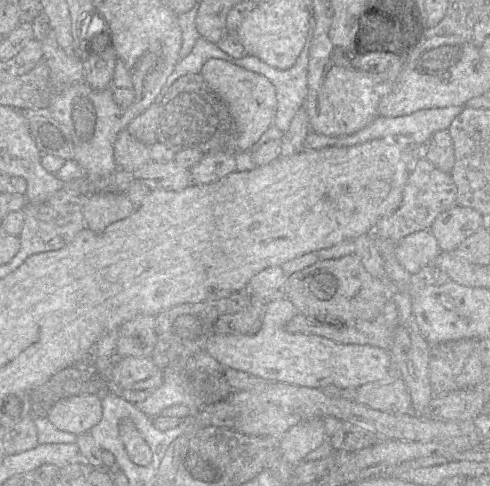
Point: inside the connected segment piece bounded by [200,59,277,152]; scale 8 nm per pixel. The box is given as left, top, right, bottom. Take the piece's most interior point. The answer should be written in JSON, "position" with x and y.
{"position":[251,97]}

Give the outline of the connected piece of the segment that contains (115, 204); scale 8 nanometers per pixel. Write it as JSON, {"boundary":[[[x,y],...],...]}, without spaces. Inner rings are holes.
{"boundary":[[[93,193],[83,204],[85,229],[101,233],[109,225],[129,217],[135,209],[124,193]]]}

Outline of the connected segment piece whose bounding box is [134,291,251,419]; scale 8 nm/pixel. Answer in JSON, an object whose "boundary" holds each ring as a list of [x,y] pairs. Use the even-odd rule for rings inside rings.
{"boundary":[[[238,291],[227,298],[195,304],[181,304],[156,315],[157,343],[151,355],[151,361],[162,371],[163,385],[150,392],[148,397],[140,403],[134,404],[143,414],[156,419],[161,412],[174,405],[184,405],[196,413],[206,403],[202,394],[198,394],[193,387],[191,377],[185,371],[187,360],[204,351],[209,337],[214,332],[216,321],[223,315],[234,314],[245,310],[250,304],[251,296],[244,291]]]}

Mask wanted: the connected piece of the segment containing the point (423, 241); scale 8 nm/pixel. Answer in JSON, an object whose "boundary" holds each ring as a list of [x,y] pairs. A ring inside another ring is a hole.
{"boundary":[[[430,230],[406,236],[395,249],[397,261],[411,275],[427,266],[432,266],[440,253],[438,243]]]}

